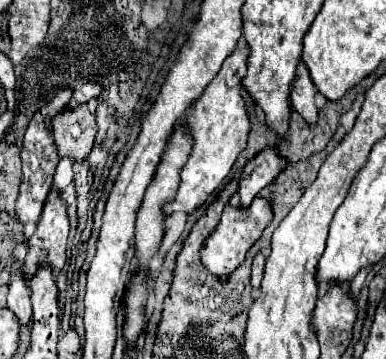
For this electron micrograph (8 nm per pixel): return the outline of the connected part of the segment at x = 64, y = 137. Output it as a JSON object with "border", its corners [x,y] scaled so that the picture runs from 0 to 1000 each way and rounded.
{"border":[[[225,292],[163,304],[153,320],[132,331],[132,354],[142,404],[158,432],[174,432],[194,448],[225,443],[251,370],[246,315],[236,315]]]}

